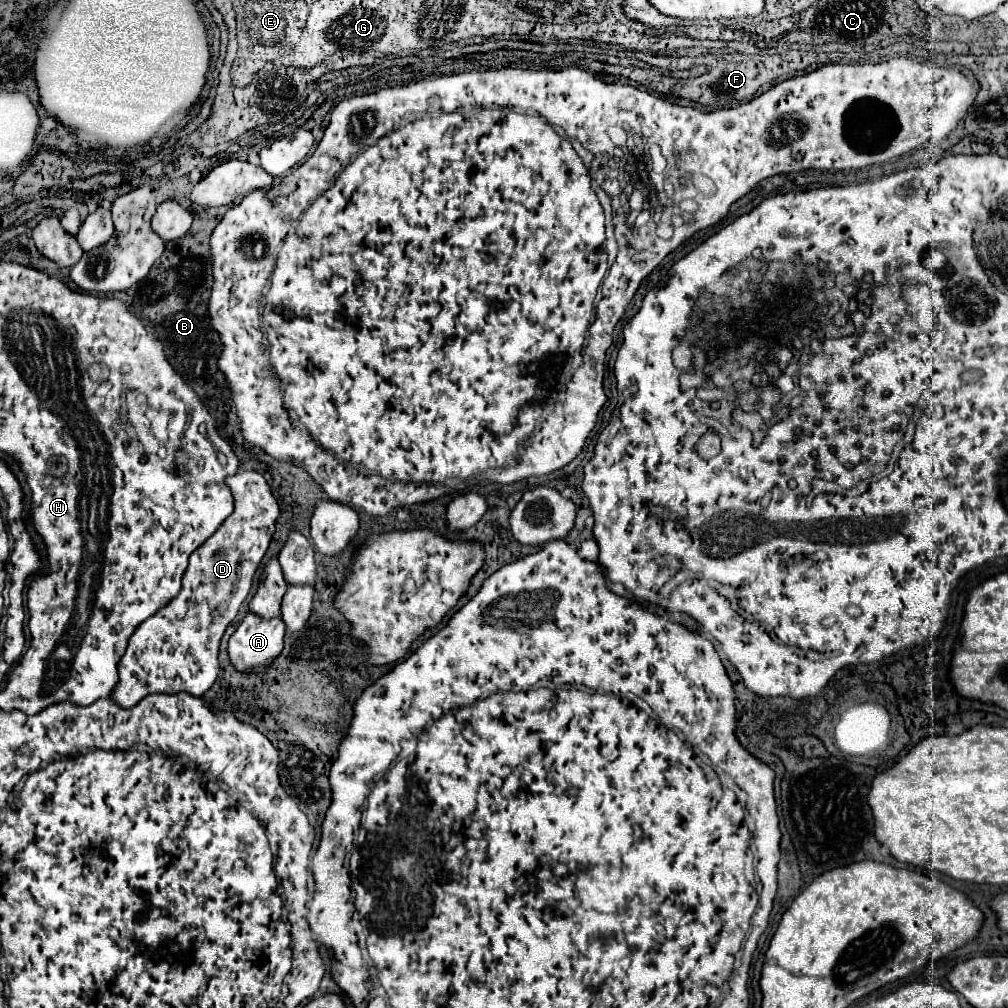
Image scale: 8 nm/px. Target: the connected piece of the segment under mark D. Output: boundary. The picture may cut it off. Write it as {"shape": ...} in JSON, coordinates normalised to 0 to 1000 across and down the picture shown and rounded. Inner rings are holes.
{"shape":[[[236,466],[232,472],[226,472],[224,478],[232,492],[232,508],[220,518],[214,530],[210,530],[196,546],[190,548],[188,562],[185,563],[181,573],[179,589],[171,597],[167,597],[167,601],[161,601],[151,613],[147,613],[147,617],[141,617],[127,637],[125,649],[117,661],[119,675],[115,679],[115,685],[111,685],[109,688],[109,692],[121,702],[135,700],[147,688],[175,688],[183,685],[190,690],[202,690],[202,687],[208,685],[216,673],[218,635],[226,619],[234,613],[240,597],[248,589],[250,573],[266,546],[266,540],[272,530],[272,520],[278,512],[278,502],[268,490],[266,478],[260,470]]]}

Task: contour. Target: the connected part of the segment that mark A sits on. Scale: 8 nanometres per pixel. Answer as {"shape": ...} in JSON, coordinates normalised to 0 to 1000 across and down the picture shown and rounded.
{"shape":[[[244,609],[240,619],[226,635],[226,655],[238,667],[264,665],[280,647],[284,621],[280,613],[256,613],[254,609]]]}

